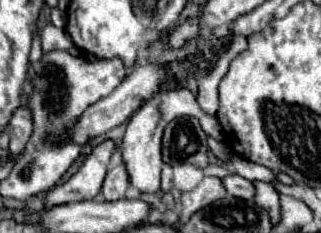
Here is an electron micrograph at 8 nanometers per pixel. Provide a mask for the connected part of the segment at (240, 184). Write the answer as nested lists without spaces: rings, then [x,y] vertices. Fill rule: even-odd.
[[[230,174],[230,176],[222,178],[222,182],[224,182],[226,190],[228,190],[232,196],[236,196],[236,198],[252,200],[252,198],[256,196],[256,188],[254,188],[254,184],[252,184],[250,180],[238,176],[238,174]]]

